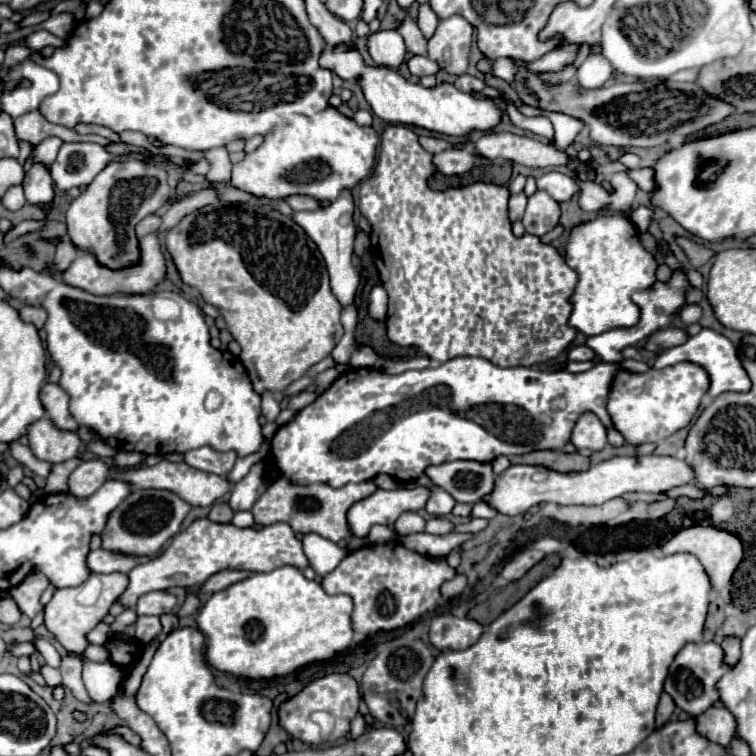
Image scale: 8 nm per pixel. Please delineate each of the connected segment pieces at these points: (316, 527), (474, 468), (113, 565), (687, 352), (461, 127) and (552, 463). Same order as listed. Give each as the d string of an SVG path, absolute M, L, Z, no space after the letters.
M281 477L273 481L269 489L261 493L261 497L255 501L251 513L255 515L255 523L259 525L273 525L273 523L289 523L295 533L317 533L333 543L339 543L341 539L351 537L351 529L347 523L347 511L353 503L369 497L375 491L373 481L363 481L363 483L349 483L339 489L333 489L325 483L317 485L295 485L287 477Z
M447 461L425 469L433 485L445 489L459 503L477 503L493 489L491 463L479 461Z
M97 549L97 551L89 551L87 553L87 567L93 571L93 573L113 573L113 571L119 571L119 573L129 573L135 565L139 563L145 563L149 561L147 557L127 557L127 555L117 555L117 553L111 553L111 551L105 551L105 549Z
M703 329L699 335L695 337L689 337L683 345L677 345L673 349L667 349L663 351L657 359L655 359L655 369L663 369L663 367L669 367L669 365L677 365L679 361L689 361L689 363L695 363L695 365L701 365L707 375L709 375L709 395L711 397L717 397L719 393L725 393L725 391L749 391L751 387L751 381L737 357L737 349L735 345L723 337L721 333L713 331L713 329Z
M335 45L333 49L325 47L319 57L319 65L323 69L329 69L331 73L335 73L337 77L341 77L345 81L355 79L359 83L367 103L371 105L373 113L387 123L415 125L415 127L423 127L423 129L429 129L435 133L459 137L459 135L469 135L471 131L491 131L503 119L503 109L497 107L497 103L493 99L487 99L487 97L477 99L471 93L459 91L455 87L453 87L453 91L433 91L431 103L425 103L423 85L407 81L403 75L399 75L397 71L393 71L389 67L367 65L363 55L349 45Z
M533 451L527 455L511 457L509 459L513 465L523 463L523 465L545 465L547 469L559 471L559 473L575 473L575 471L585 471L589 469L589 459L579 455L579 453L563 453L563 451Z

